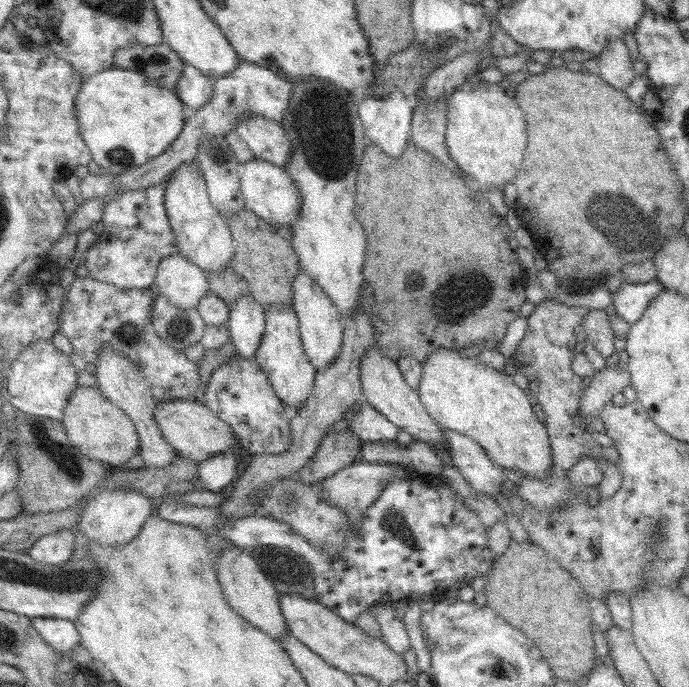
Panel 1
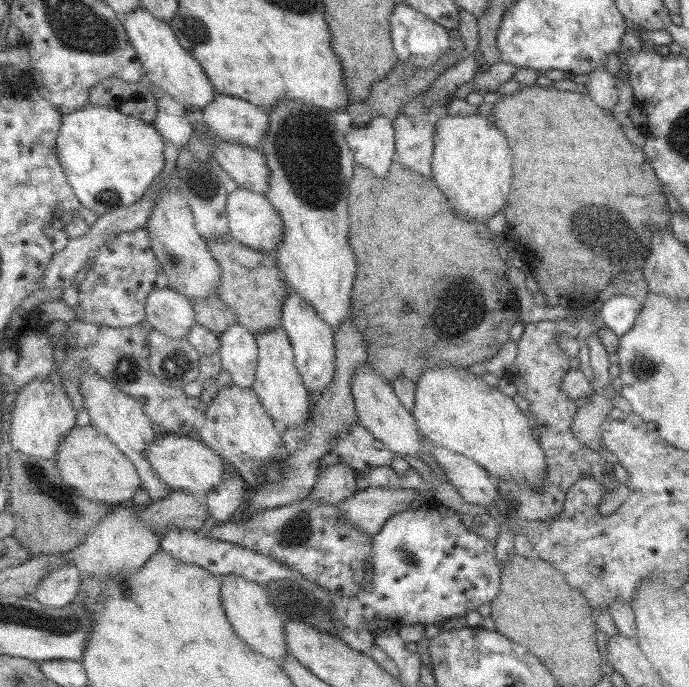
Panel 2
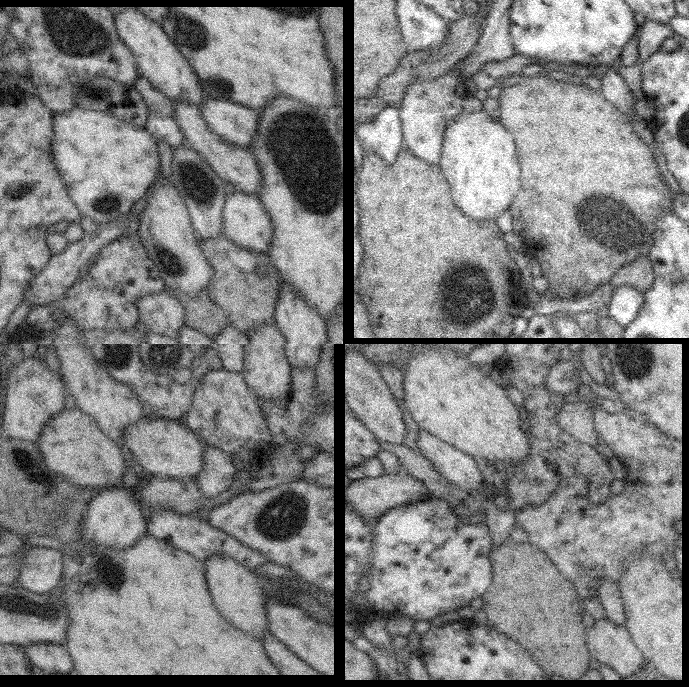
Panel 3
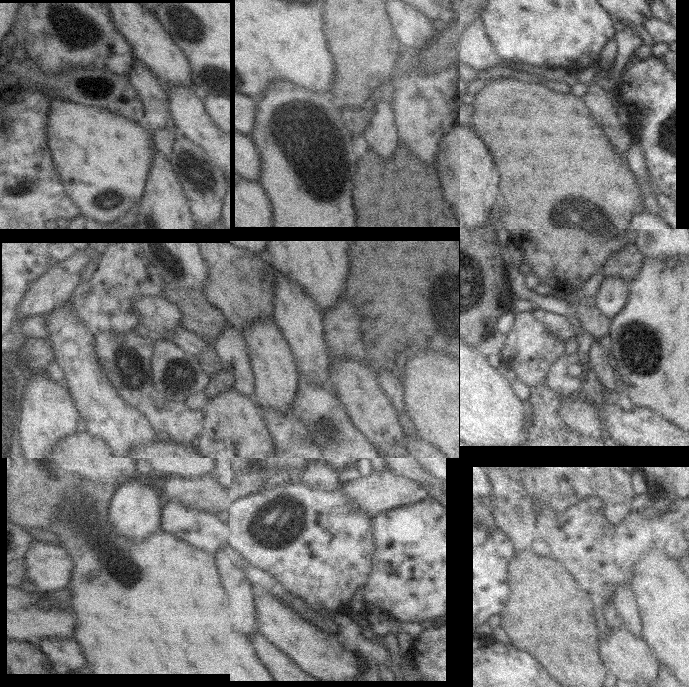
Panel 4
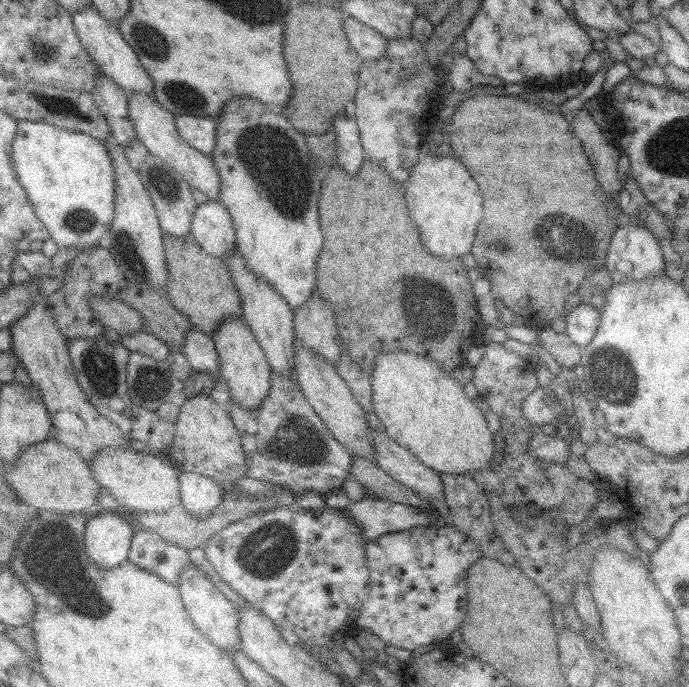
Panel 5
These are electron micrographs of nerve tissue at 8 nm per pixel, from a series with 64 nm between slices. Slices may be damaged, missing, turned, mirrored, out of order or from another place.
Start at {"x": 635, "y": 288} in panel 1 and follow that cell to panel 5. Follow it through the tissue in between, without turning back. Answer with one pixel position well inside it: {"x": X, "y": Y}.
{"x": 581, "y": 323}

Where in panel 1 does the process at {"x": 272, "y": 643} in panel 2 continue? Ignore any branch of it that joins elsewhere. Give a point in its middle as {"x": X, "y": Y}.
{"x": 248, "y": 588}

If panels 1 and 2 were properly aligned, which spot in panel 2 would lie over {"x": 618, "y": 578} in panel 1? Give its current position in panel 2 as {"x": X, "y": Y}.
{"x": 626, "y": 593}

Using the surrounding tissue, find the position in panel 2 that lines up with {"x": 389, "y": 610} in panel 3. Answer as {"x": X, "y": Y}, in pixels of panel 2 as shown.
{"x": 396, "y": 617}

